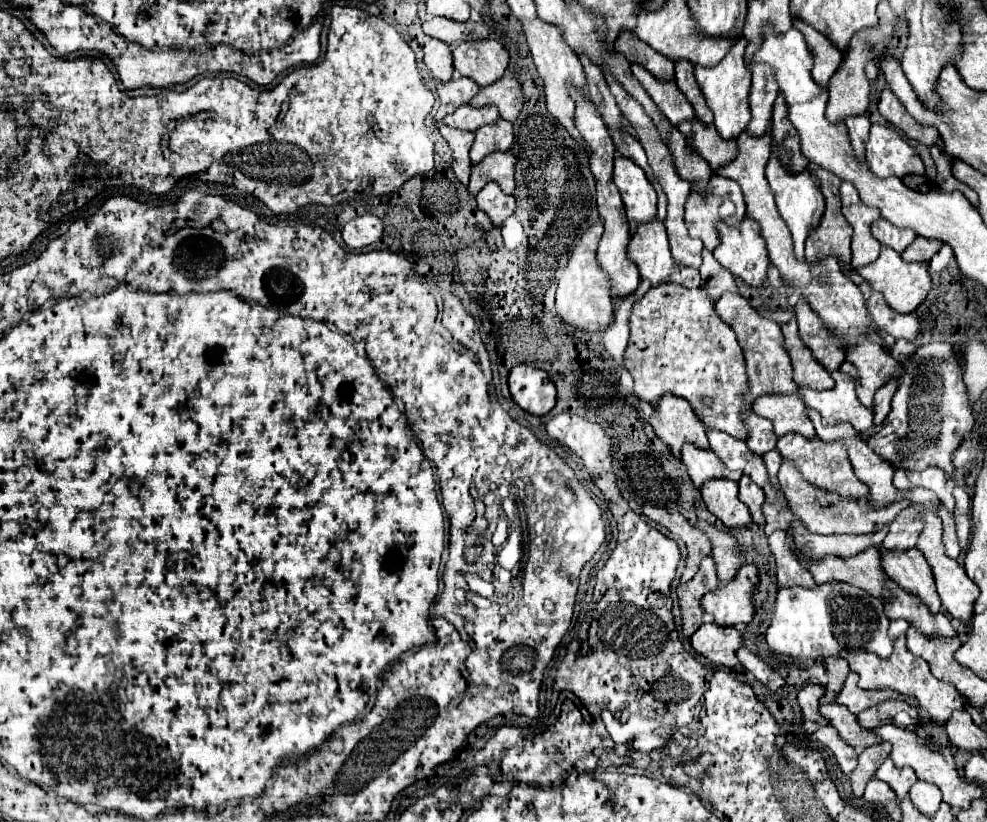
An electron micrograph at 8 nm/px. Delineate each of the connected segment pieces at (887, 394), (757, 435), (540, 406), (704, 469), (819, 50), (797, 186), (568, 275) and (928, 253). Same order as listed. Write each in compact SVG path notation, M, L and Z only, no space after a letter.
M892 380L890 384L885 384L876 392L874 406L872 406L875 425L882 425L882 422L886 420L886 416L888 416L888 412L890 412L890 400L892 400L892 396L896 394L896 388L898 388L898 386L896 386L896 380Z
M748 410L746 414L748 414L748 416L744 416L744 418L746 418L746 422L748 422L746 426L748 426L748 430L750 430L748 440L746 440L748 448L750 448L754 454L758 454L758 456L766 454L768 450L774 450L778 436L774 434L772 424L770 424L770 422L762 422L762 418L756 416L752 410Z
M514 366L508 376L512 400L534 416L548 414L556 404L556 388L548 374L534 366Z
M686 444L682 448L682 462L686 464L688 474L696 488L702 488L704 482L708 480L728 478L728 480L738 482L742 478L740 470L728 470L724 462L712 450L702 450L694 444Z
M794 20L794 26L804 34L806 44L814 56L814 68L812 68L814 82L822 88L828 88L832 74L838 70L842 62L842 52L836 50L836 46L828 42L828 38L824 38L822 34L816 34L816 30L812 30L812 26L808 26L806 22Z
M772 152L772 158L770 158L768 166L766 166L766 178L768 178L770 188L774 190L778 212L780 212L782 220L786 222L786 226L792 232L792 238L794 238L794 254L796 254L798 260L804 260L804 242L806 242L808 234L820 224L820 218L824 214L824 196L816 188L816 180L808 174L808 170L804 170L800 174L786 172L780 166L780 160L778 160L776 152Z
M596 222L590 230L586 230L572 250L570 262L564 268L560 280L558 280L558 292L556 292L556 310L560 318L582 330L582 332L598 332L606 330L614 320L614 308L612 298L608 298L608 278L596 264L596 248L602 236L602 224Z
M918 236L912 246L908 246L908 250L902 252L902 258L906 262L916 262L916 260L930 260L938 250L940 250L942 242L940 240L928 240L928 238L922 238Z

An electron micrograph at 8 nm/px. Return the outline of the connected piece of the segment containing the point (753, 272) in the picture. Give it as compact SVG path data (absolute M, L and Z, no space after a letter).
M746 218L740 226L718 224L718 230L722 242L712 252L714 258L734 276L738 274L748 286L764 288L770 260L758 224Z

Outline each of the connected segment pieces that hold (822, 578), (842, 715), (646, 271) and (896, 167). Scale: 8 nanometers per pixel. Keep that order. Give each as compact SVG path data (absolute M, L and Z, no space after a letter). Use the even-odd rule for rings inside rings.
M874 546L848 560L830 556L820 562L808 562L800 554L798 558L800 558L800 564L804 564L804 568L812 572L818 584L846 582L866 590L868 594L872 594L874 598L880 598L882 602L888 602L890 598L890 590L886 588L888 578L882 568L882 556L880 556L880 550Z
M822 704L820 706L820 714L828 720L828 724L832 724L832 728L836 728L840 738L844 738L844 742L854 746L856 750L864 750L864 748L868 748L872 744L882 742L876 734L872 734L868 730L862 730L862 726L858 724L856 716L850 714L846 710L846 706Z
M658 220L636 230L628 246L628 258L638 266L642 280L648 280L652 286L676 282L686 288L696 288L700 284L698 270L682 268L672 260L666 228Z
M872 124L870 128L870 140L866 142L866 162L872 174L880 178L924 174L924 164L914 148L908 146L892 128L882 124Z

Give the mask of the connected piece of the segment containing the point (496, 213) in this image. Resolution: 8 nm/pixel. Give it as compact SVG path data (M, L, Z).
M488 182L476 196L478 208L492 220L494 226L502 226L504 220L514 212L514 196L508 196L496 186L494 182Z

